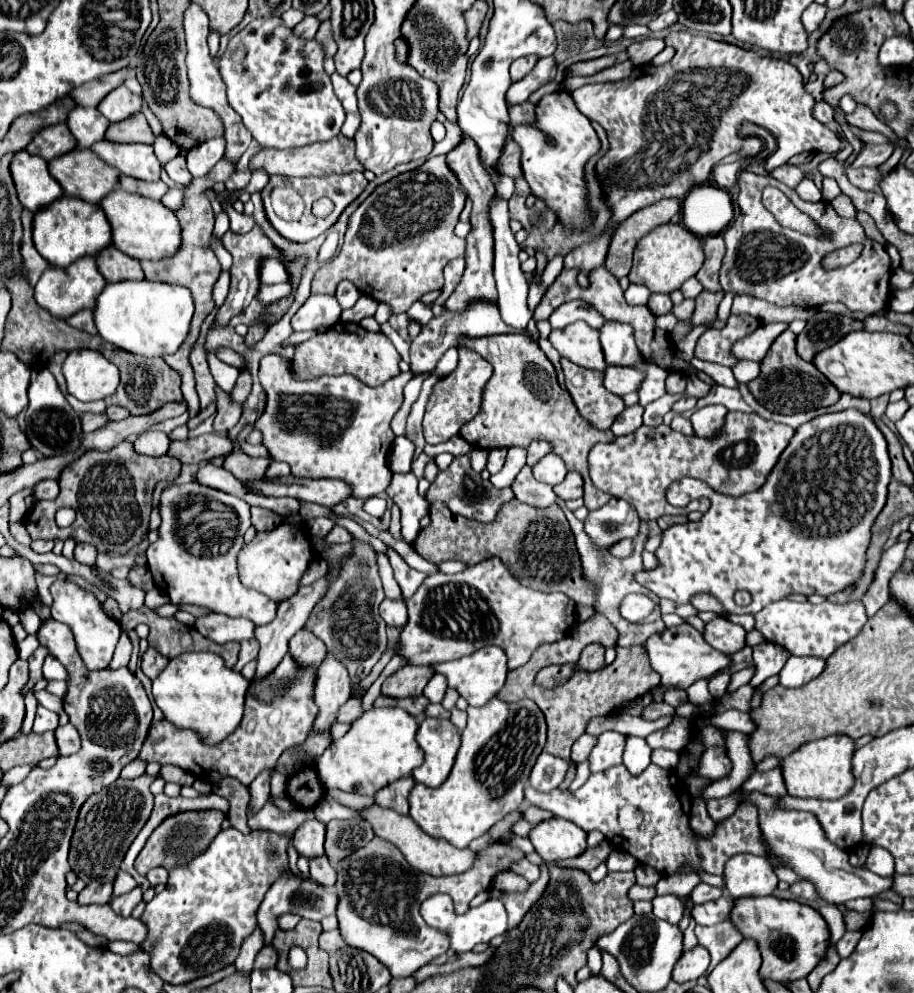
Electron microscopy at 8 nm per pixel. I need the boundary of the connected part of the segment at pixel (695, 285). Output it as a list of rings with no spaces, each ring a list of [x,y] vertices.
[[[692,277],[692,279],[688,279],[688,281],[682,285],[680,291],[684,293],[684,297],[692,297],[692,299],[696,299],[696,297],[700,295],[700,291],[702,291],[702,285]]]

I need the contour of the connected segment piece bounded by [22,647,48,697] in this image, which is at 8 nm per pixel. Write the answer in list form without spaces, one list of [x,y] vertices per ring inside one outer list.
[[[38,647],[34,653],[32,653],[32,657],[28,659],[28,663],[30,663],[30,679],[28,679],[28,683],[26,683],[26,687],[22,689],[22,697],[26,697],[26,691],[28,689],[32,689],[44,675],[42,675],[42,663],[44,663],[44,657],[48,655],[48,649],[46,647]]]

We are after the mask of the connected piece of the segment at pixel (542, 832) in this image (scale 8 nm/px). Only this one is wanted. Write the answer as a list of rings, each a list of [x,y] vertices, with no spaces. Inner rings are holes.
[[[552,817],[530,831],[530,841],[544,861],[562,861],[582,855],[586,845],[586,833],[568,819]]]

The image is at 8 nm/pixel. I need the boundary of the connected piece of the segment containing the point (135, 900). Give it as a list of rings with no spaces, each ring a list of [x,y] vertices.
[[[136,887],[136,889],[132,889],[132,891],[126,893],[126,895],[112,897],[110,905],[112,905],[112,909],[114,909],[118,915],[130,917],[132,911],[134,911],[134,907],[136,907],[140,901],[142,901],[142,891],[140,891],[140,887]]]

